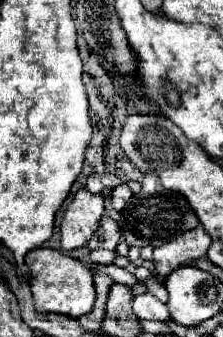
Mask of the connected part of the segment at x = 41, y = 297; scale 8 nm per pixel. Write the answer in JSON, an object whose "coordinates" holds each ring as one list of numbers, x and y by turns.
{"coordinates":[[35,248,27,254,25,264,31,270,29,284,37,312,53,312,65,314,69,318,79,318,83,314,89,314,89,310,93,310,95,304,93,274,83,262,53,248]]}

